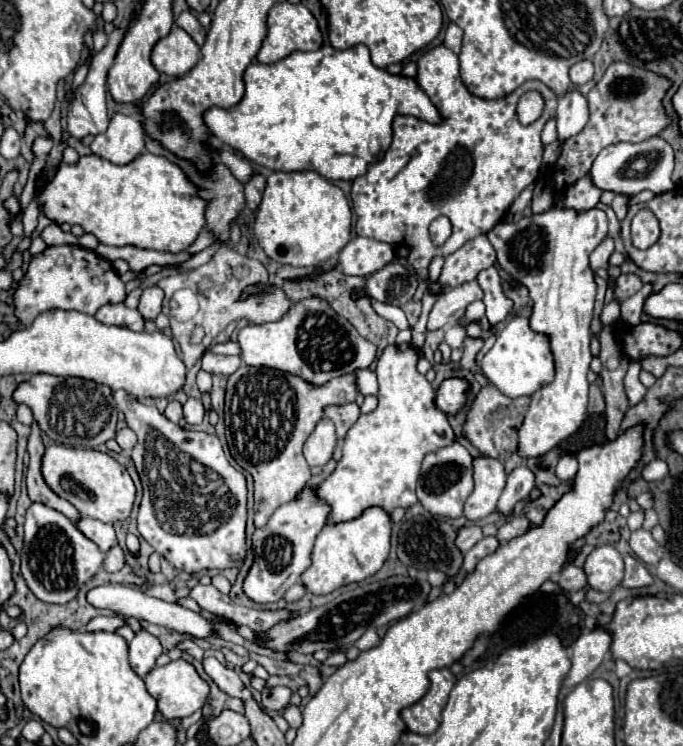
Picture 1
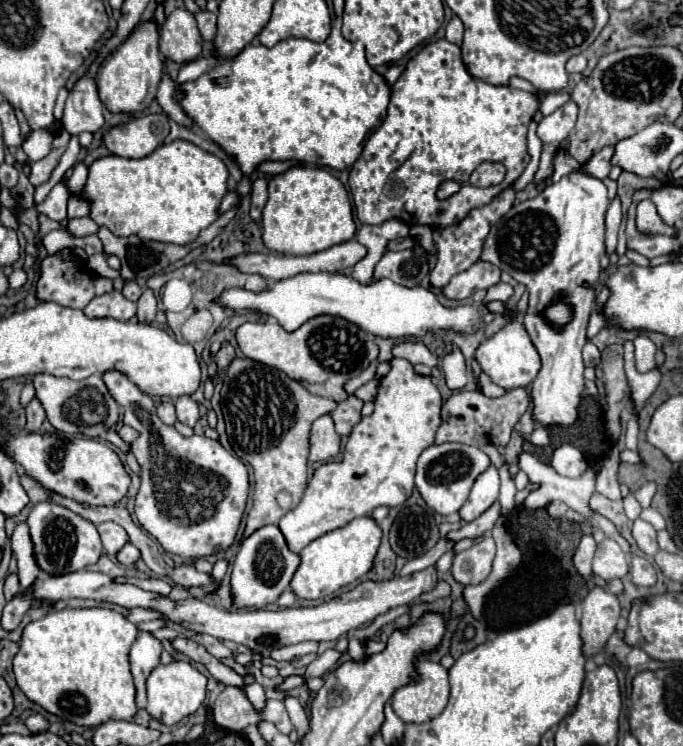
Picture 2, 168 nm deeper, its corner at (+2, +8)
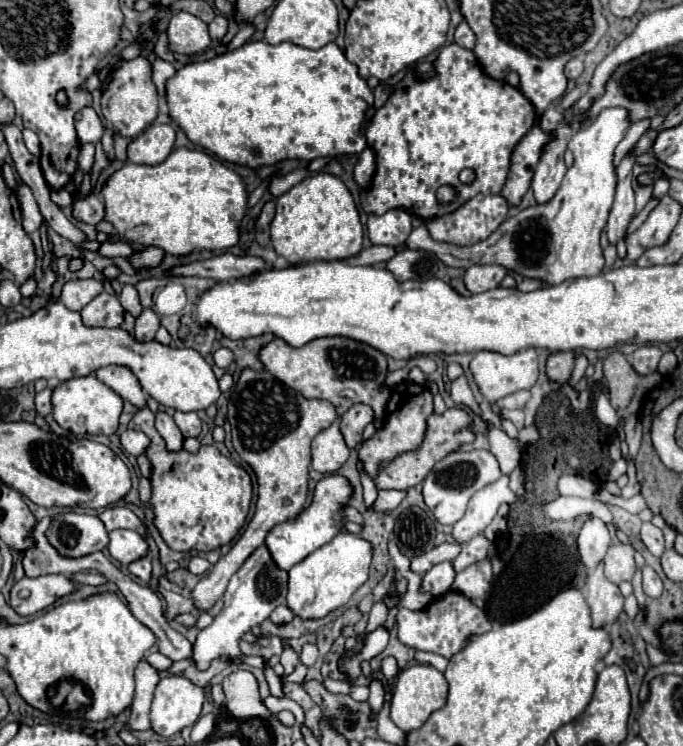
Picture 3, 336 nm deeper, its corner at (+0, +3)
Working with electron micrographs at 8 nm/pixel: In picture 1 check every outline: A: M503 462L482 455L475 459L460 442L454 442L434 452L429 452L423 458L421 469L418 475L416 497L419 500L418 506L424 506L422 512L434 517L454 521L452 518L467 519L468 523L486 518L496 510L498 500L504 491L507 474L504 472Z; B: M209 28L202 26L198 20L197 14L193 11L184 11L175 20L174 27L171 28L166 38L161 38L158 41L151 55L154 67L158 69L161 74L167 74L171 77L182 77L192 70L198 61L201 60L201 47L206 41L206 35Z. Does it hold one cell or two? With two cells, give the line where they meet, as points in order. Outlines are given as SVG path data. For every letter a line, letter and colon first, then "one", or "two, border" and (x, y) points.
A: two, border (473, 459), (472, 478), (474, 486), (465, 499), (462, 509), (463, 517)
B: two, border (174, 25), (176, 24), (181, 27), (200, 47)

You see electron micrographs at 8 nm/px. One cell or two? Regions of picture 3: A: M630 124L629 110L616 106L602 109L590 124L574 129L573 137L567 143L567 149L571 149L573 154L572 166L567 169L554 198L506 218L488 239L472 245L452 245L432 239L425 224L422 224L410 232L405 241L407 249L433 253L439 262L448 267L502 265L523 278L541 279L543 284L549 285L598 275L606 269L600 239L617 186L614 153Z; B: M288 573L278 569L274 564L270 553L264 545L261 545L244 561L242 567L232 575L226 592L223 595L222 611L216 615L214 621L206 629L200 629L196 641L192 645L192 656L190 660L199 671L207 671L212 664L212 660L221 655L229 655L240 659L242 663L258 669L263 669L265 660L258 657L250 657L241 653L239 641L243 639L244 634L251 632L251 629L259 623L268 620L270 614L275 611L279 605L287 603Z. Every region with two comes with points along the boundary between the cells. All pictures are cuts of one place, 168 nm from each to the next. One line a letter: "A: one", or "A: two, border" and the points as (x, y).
A: one
B: one

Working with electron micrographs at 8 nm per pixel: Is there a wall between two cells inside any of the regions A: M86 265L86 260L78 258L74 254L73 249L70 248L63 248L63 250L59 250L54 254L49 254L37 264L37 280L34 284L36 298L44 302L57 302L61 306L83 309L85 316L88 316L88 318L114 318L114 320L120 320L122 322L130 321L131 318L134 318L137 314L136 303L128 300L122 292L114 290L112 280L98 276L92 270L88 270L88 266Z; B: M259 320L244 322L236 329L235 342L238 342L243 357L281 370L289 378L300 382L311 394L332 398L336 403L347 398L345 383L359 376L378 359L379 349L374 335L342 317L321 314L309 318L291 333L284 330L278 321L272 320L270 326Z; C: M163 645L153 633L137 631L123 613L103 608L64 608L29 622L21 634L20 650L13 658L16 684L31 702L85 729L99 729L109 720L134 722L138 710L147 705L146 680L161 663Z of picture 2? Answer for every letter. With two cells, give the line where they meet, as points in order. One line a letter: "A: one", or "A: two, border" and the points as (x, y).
A: two, border (113, 290), (111, 289), (96, 295), (82, 308)
B: one
C: two, border (138, 633), (128, 651), (128, 664), (135, 685), (135, 703), (138, 709)

